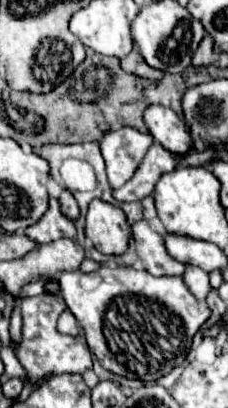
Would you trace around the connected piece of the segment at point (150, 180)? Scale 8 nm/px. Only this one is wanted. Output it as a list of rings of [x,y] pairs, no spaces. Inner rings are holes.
[[[153,144],[141,166],[137,168],[137,172],[131,176],[131,180],[121,186],[119,190],[113,192],[113,198],[117,202],[137,202],[137,200],[143,200],[145,196],[149,196],[157,184],[157,180],[165,174],[165,172],[171,172],[175,170],[177,166],[177,160],[179,156],[167,152],[161,144]]]

